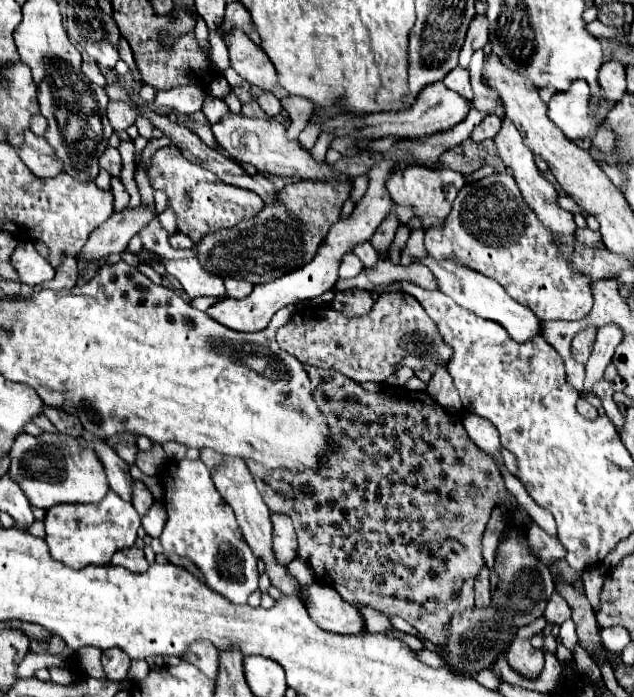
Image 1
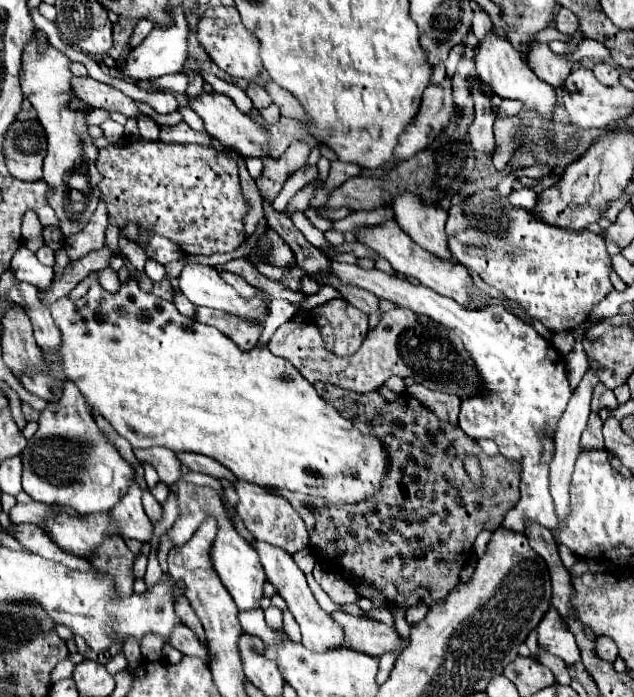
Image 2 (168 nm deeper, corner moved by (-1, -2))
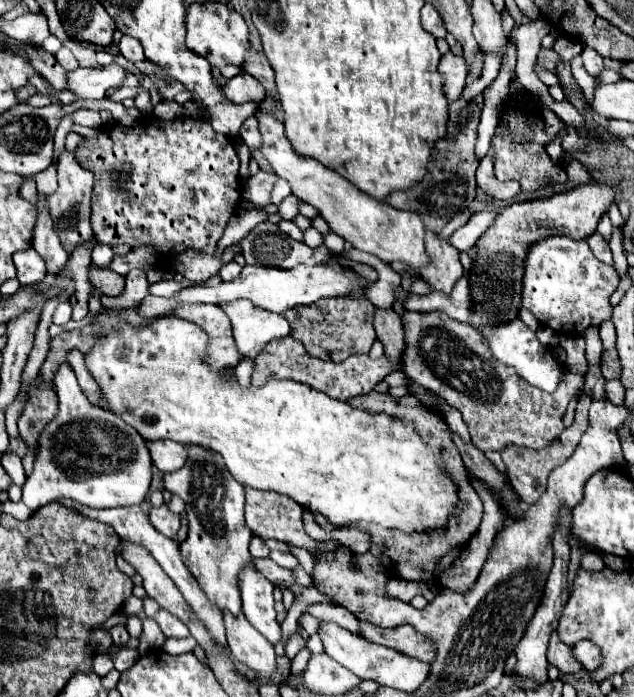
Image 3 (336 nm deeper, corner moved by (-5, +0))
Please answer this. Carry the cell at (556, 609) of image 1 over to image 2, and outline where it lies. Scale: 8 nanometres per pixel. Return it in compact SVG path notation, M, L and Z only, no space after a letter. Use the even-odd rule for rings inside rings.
M550 607L550 611L544 615L536 631L538 645L548 649L552 655L564 659L566 665L574 665L580 661L580 651L574 641L574 635L570 633L568 625L562 621L560 613L554 607Z

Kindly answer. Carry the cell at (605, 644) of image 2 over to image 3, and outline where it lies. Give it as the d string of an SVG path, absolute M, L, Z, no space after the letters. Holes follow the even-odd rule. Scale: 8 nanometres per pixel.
M578 641L572 647L572 653L588 671L592 671L592 669L596 669L596 665L600 665L600 649L596 649L596 645L592 645L590 641Z

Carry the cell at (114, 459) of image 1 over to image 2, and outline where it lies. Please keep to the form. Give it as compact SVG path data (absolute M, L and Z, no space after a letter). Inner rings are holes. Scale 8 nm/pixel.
M136 479L130 481L126 495L116 503L116 507L110 511L116 523L120 523L122 535L126 539L138 539L138 541L150 541L152 535L152 523L146 517L142 509L142 489Z

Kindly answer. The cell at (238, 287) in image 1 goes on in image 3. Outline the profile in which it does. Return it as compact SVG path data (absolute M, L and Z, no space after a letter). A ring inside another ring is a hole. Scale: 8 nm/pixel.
M230 261L230 263L226 263L226 265L220 269L220 275L222 275L224 281L232 281L232 279L238 277L240 269L242 269L242 267L240 267L236 261Z

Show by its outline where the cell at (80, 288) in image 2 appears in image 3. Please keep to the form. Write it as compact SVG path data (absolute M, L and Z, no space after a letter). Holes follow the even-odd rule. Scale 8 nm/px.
M66 301L66 303L60 303L56 313L54 313L54 325L66 325L70 321L70 313L72 313L72 305ZM60 319L60 321L58 321Z

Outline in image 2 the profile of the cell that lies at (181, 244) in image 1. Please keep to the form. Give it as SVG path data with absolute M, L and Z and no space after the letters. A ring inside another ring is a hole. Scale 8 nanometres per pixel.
M154 235L154 237L150 237L150 241L148 241L146 255L148 255L148 257L154 257L154 259L160 261L162 265L166 265L166 263L170 263L170 261L182 259L182 257L184 257L184 251L180 249L178 243L170 241L170 239L166 239L166 237Z

